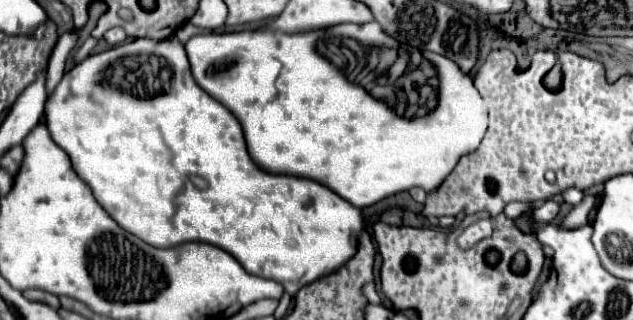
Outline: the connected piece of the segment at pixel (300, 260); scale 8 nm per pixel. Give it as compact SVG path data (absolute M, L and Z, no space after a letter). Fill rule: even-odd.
M172 35L168 39L162 39L162 41L136 39L136 41L112 47L108 51L90 55L82 63L72 67L68 73L64 73L62 81L54 89L52 97L48 99L44 115L46 115L46 125L50 129L50 135L54 137L54 141L64 151L68 151L76 173L92 187L94 197L112 215L112 219L118 221L118 225L122 225L126 231L134 233L136 237L140 237L142 241L146 241L154 247L174 247L174 245L180 245L180 243L186 243L186 241L206 241L210 245L222 247L226 253L230 253L234 259L238 259L240 265L248 273L282 283L286 293L290 293L290 295L296 295L296 291L300 287L304 287L304 285L308 285L308 283L312 283L312 281L340 269L348 259L354 257L354 253L358 249L358 235L364 231L364 213L362 213L362 209L354 207L352 203L348 203L346 199L336 195L332 189L328 189L328 187L324 187L324 185L320 185L312 179L294 177L294 175L274 175L274 173L268 173L268 171L260 169L252 161L252 157L248 155L246 141L244 141L244 131L242 131L240 121L222 103L218 103L204 89L200 89L196 85L196 81L190 83L188 81L188 71L190 71L190 63L188 63L184 45L178 41L176 35ZM196 177L206 181L204 189L196 185Z

